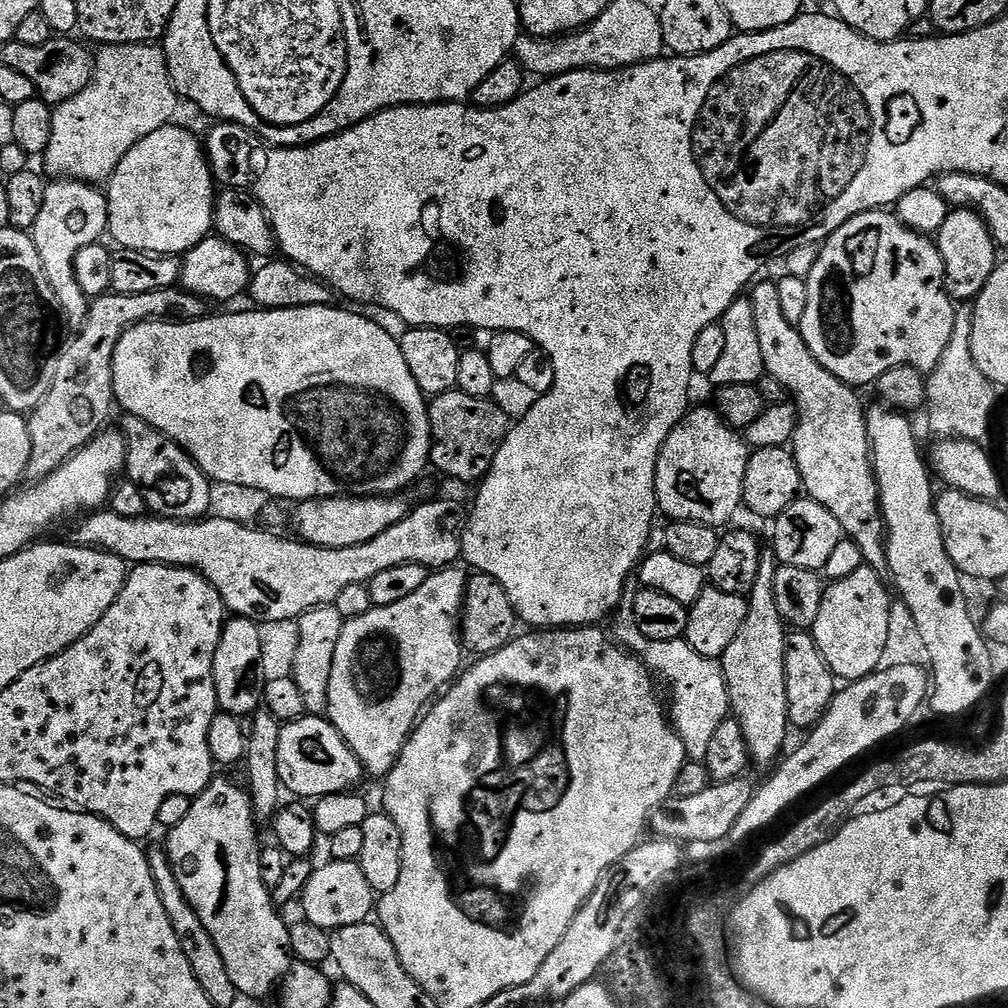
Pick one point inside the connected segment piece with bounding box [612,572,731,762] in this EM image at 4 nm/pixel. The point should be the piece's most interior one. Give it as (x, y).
(700, 701)

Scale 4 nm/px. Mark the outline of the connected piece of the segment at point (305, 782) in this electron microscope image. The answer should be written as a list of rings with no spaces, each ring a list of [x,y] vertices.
[[[304,714],[299,719],[289,720],[281,727],[280,737],[278,738],[278,774],[280,783],[285,789],[293,792],[293,797],[304,798],[300,796],[312,796],[319,798],[338,794],[355,789],[360,776],[365,775],[365,770],[360,764],[360,759],[350,750],[350,746],[338,734],[336,727],[323,715]]]

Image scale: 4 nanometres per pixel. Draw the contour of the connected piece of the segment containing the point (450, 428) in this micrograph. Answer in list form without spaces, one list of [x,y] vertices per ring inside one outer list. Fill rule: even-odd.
[[[459,390],[438,394],[428,400],[433,443],[430,464],[433,469],[437,468],[442,475],[464,484],[475,485],[487,476],[510,427],[507,414],[494,401],[492,398],[474,398]]]

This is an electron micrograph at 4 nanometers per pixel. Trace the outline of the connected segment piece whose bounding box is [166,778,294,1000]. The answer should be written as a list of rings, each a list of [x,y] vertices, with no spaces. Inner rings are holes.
[[[213,779],[206,790],[193,799],[190,814],[178,822],[178,826],[167,829],[168,861],[178,878],[178,886],[182,886],[182,894],[186,894],[186,902],[194,906],[194,914],[202,918],[202,926],[206,926],[210,938],[214,938],[214,946],[218,946],[218,954],[226,962],[226,970],[230,974],[230,982],[234,982],[237,993],[241,997],[249,996],[252,1000],[264,1000],[275,993],[294,963],[289,921],[284,921],[281,909],[272,900],[270,889],[262,882],[262,866],[260,865],[260,849],[262,841],[256,837],[258,825],[252,809],[252,797],[243,787],[231,784],[228,780]]]

